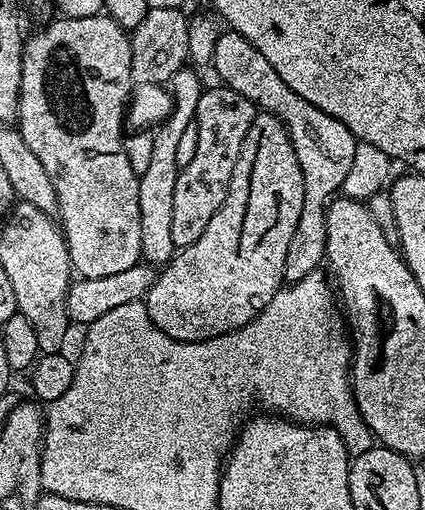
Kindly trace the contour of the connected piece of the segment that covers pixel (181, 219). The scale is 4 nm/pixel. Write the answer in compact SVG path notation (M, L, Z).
M224 83L214 86L214 89L206 88L199 99L195 118L199 143L195 146L195 156L187 167L177 170L175 208L171 218L171 243L177 251L195 243L195 239L203 235L207 223L211 223L211 215L219 211L235 171L243 139L247 139L247 131L259 112L257 106L239 95L239 91L231 91Z

